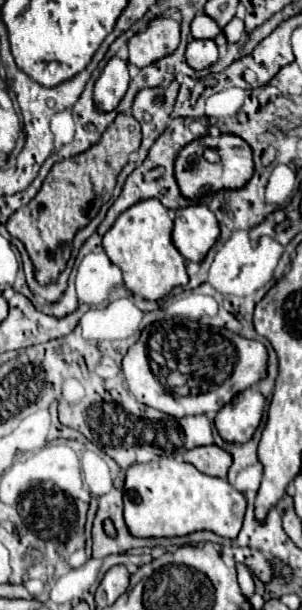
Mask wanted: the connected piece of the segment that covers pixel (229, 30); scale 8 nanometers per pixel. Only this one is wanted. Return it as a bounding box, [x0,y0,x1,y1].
[222,18,246,42]

